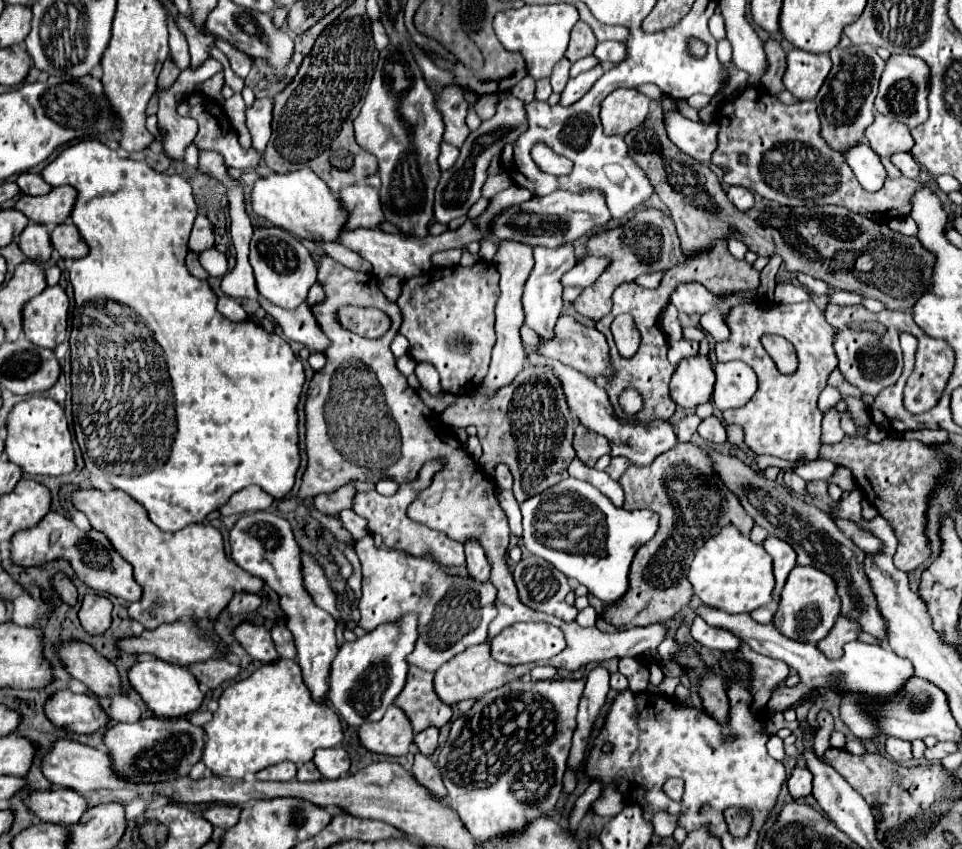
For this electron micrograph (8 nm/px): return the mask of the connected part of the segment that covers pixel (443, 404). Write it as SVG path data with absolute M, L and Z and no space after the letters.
M422 387L418 391L418 395L422 401L432 409L432 411L436 411L436 413L441 413L447 409L457 398L457 396L445 392L439 395L432 395Z

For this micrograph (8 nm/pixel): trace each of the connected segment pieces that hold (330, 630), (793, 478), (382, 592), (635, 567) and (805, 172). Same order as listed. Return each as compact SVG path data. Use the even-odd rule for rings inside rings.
M268 511L244 513L230 529L228 541L230 541L230 557L236 561L236 565L254 577L260 577L280 597L280 607L288 615L288 629L296 639L298 665L302 669L304 683L310 689L310 695L316 703L326 703L328 673L338 653L334 635L336 619L328 611L316 607L312 597L302 587L300 547L292 535L290 523L284 517Z
M786 473L786 475L784 475L784 481L786 481L786 485L788 485L794 493L802 495L802 497L806 499L806 503L810 503L808 495L804 495L804 493L806 493L806 481L804 481L802 477L798 477L796 473Z
M364 537L354 545L354 551L362 565L362 599L360 599L360 627L364 629L376 629L384 623L398 623L406 613L418 615L418 641L414 645L414 651L408 655L408 663L416 665L424 671L438 671L450 657L458 655L470 645L482 643L488 637L488 625L496 617L496 587L488 581L486 585L480 585L480 581L472 581L472 577L462 575L450 575L444 569L440 569L440 563L430 555L424 553L424 557L412 557L398 549L382 549L373 543L373 537Z
M680 443L672 447L668 453L656 457L656 461L648 467L628 467L620 485L626 495L624 509L656 511L660 515L660 529L636 551L628 573L628 593L616 601L616 605L606 605L602 619L614 627L644 627L662 623L672 619L692 601L694 593L688 581L688 569L694 553L704 545L704 541L714 537L730 521L740 529L740 533L750 535L754 521L748 513L744 513L736 495L722 485L704 449L694 443ZM700 485L708 487L708 497L694 505L694 501L686 497L686 491Z
M750 87L736 101L724 103L716 117L720 121L720 133L718 149L712 153L712 165L724 171L722 181L756 191L760 197L778 201L780 205L842 205L872 221L888 221L910 213L910 199L922 185L908 177L888 177L880 191L866 193L846 159L832 151L820 137L820 119L814 101L784 105L770 93L762 93L760 87ZM740 155L746 157L746 163L738 161Z

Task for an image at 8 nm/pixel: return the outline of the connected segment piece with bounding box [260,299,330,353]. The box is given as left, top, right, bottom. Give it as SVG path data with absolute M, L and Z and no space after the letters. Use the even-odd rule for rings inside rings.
M260 299L260 305L282 327L282 331L284 331L284 335L288 339L294 339L294 341L302 343L310 351L322 353L322 351L328 349L330 339L322 333L320 325L316 325L316 319L312 317L312 311L310 311L310 307L306 303L292 309L292 311L290 309L280 309L280 307L272 305L266 299Z

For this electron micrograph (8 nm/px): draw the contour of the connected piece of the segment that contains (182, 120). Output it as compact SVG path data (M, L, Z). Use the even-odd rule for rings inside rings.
M210 59L204 65L200 65L194 73L190 69L182 71L182 77L172 85L172 89L164 89L160 91L160 109L158 109L158 125L162 129L168 131L168 135L164 137L164 149L170 155L172 161L176 163L184 163L184 153L188 149L188 145L194 141L196 137L196 119L190 117L180 117L176 113L178 103L190 93L194 91L196 83L206 81L208 77L214 77L216 73L220 73L224 67L220 61Z

